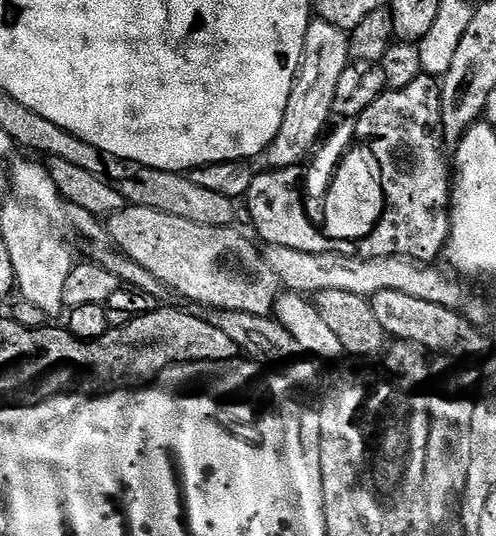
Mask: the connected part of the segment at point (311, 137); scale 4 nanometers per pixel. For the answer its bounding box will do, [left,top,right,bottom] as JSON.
[265,19,351,169]

